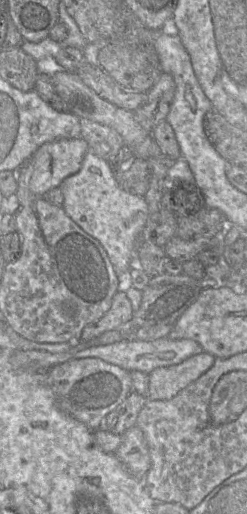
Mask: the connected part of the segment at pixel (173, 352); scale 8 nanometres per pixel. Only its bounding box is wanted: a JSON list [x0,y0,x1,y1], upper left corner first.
[72,337,204,374]

